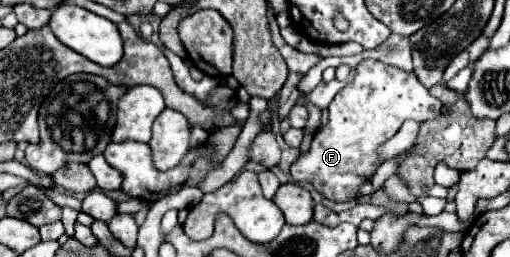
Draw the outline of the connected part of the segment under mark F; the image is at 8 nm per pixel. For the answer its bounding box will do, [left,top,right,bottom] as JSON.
[291,59,441,203]

